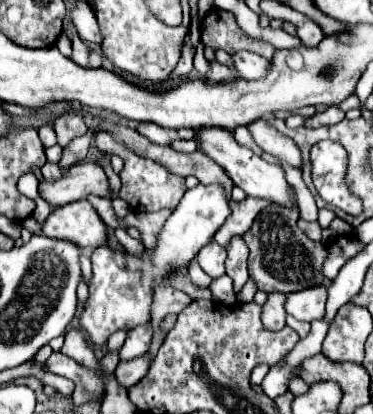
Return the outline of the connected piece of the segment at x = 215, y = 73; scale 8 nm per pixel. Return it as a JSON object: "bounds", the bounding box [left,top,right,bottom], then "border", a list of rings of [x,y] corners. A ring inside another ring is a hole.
{"bounds":[207,60,233,82],"border":[[[209,60],[209,68],[211,68],[207,72],[207,80],[209,82],[227,82],[227,80],[233,78],[231,70],[227,66],[223,66],[221,62],[217,62],[217,60]]]}

